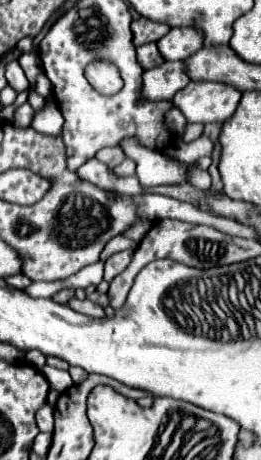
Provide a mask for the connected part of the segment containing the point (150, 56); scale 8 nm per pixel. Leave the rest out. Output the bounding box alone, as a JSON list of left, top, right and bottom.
[137,43,163,69]

